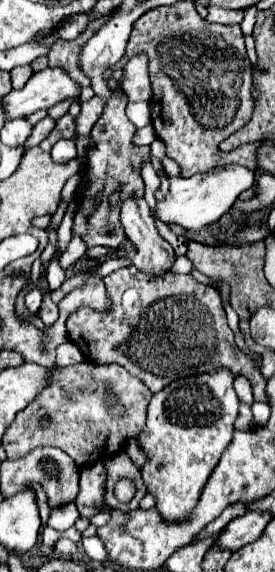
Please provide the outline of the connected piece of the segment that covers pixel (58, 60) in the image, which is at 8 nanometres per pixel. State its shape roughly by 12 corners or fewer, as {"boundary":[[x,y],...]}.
{"boundary":[[99,18],[75,40],[57,40],[49,52],[49,66],[63,68],[81,87],[90,80],[77,68],[81,44],[107,20]]}

